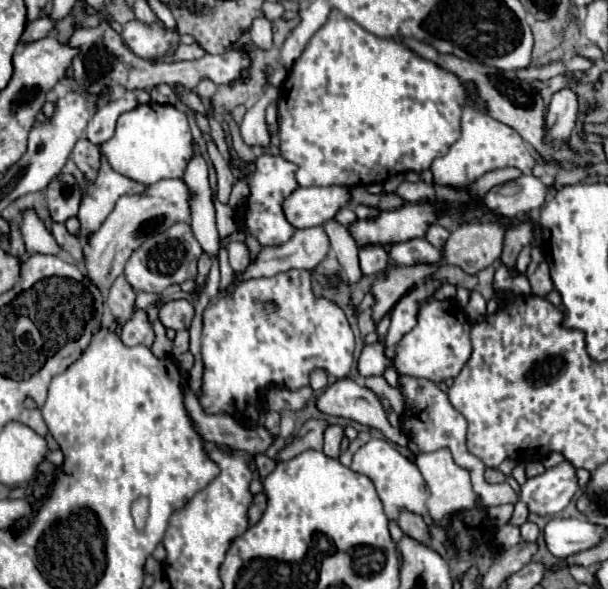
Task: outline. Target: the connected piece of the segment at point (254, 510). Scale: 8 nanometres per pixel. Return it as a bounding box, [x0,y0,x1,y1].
[249,494,267,524]

